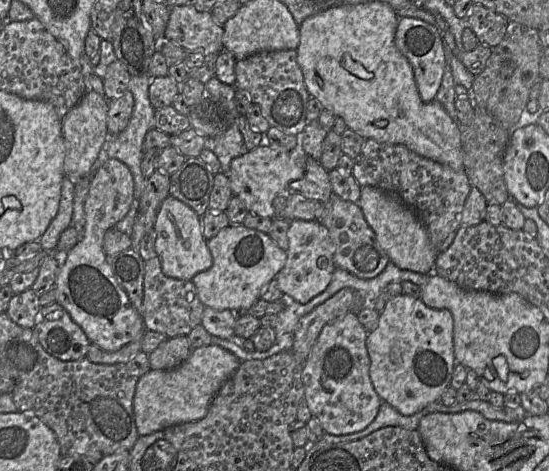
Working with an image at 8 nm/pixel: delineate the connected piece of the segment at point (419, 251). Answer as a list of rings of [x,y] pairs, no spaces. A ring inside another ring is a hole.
[[[363,186],[358,205],[381,248],[390,261],[401,269],[422,274],[432,274],[438,256],[437,249],[431,243],[424,224],[415,212],[398,197],[371,186]]]

